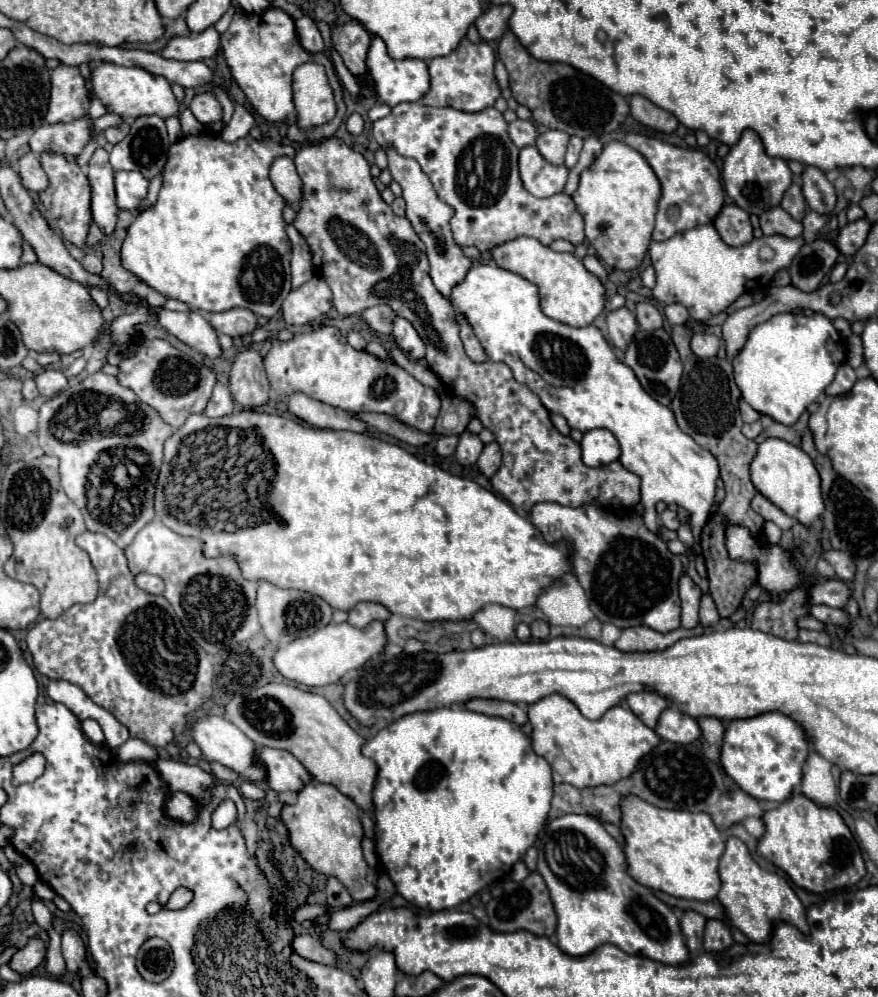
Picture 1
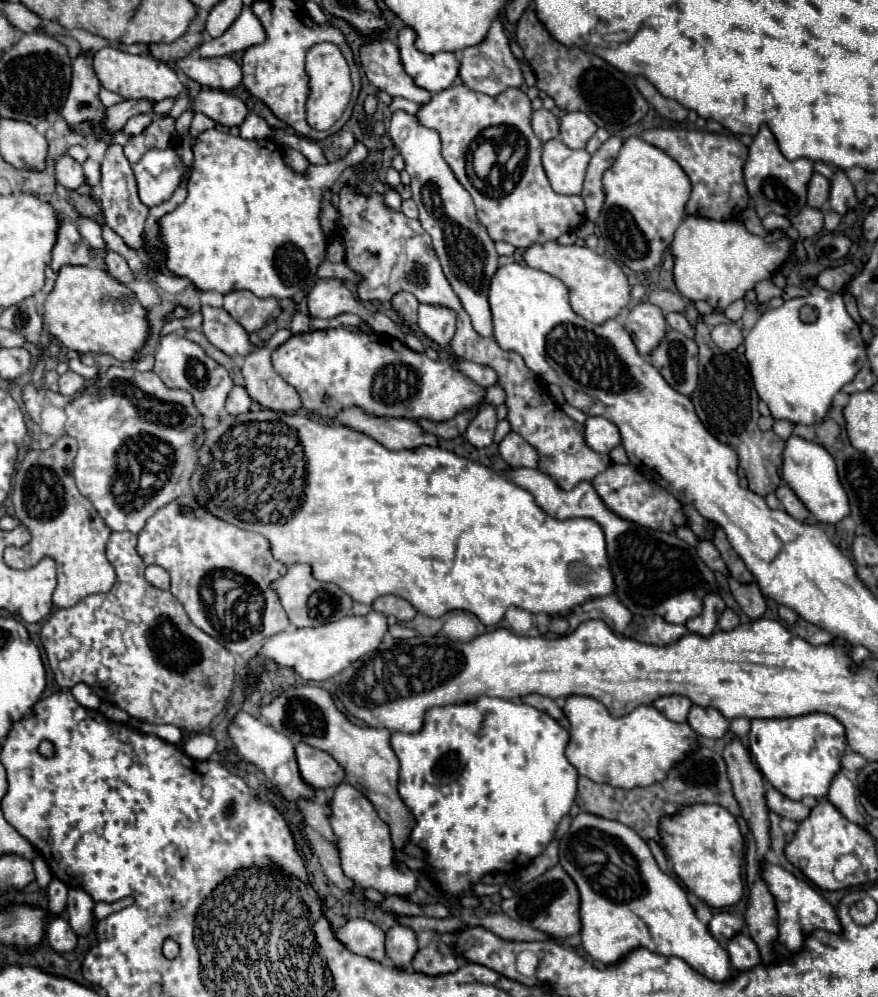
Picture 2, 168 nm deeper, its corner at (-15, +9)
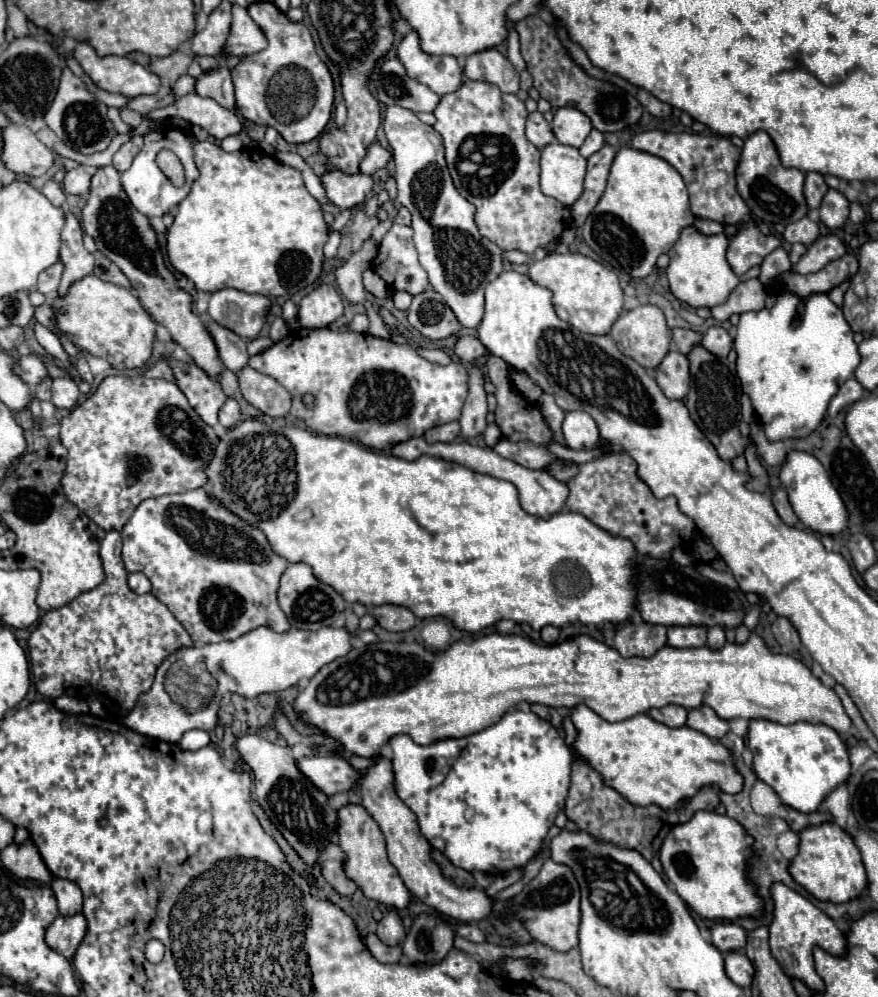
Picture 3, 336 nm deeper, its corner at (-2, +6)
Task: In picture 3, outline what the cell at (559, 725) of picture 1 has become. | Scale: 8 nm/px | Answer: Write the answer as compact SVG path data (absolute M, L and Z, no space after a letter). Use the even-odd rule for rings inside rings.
M584 704L572 708L572 722L578 728L574 742L578 756L590 762L590 766L602 774L604 782L632 804L656 804L662 810L670 810L678 808L686 796L694 796L702 784L718 786L718 790L726 794L738 794L744 786L744 778L734 766L732 752L718 740L710 740L688 726L668 728L648 714L608 722Z

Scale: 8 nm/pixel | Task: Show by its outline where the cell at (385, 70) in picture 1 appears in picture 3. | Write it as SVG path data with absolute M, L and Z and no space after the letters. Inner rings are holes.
M410 32L400 42L400 46L398 46L398 60L406 66L406 72L410 74L410 78L414 78L414 80L418 80L422 84L428 84L440 96L456 92L464 84L464 72L462 72L460 62L454 56L430 56L426 52L422 52L416 32Z

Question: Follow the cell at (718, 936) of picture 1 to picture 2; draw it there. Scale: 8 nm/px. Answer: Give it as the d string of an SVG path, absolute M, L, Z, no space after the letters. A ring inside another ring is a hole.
M737 933L735 937L731 937L727 943L727 953L729 953L731 965L737 971L747 971L757 963L761 963L759 947L747 933Z

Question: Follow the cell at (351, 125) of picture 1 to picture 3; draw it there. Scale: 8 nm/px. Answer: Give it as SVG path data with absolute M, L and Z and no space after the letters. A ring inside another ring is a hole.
M206 140L206 142L194 142L194 152L196 152L196 166L198 166L198 170L202 170L202 176L194 182L190 194L178 206L174 224L168 228L166 238L168 238L168 256L170 256L172 266L178 272L182 272L184 276L188 276L196 284L196 290L202 290L202 292L216 292L216 290L222 290L222 288L236 288L236 290L250 292L250 294L264 294L264 296L288 296L290 294L292 296L292 294L312 286L316 282L316 278L320 276L320 272L322 272L322 264L324 264L322 248L328 242L328 226L322 218L318 200L314 196L310 196L310 192L304 186L302 172L298 172L292 166L286 166L286 164L278 162L276 158L264 154L260 148L258 150L254 150L254 148L248 150L246 148L246 150L238 150L238 152L228 154L220 146Z

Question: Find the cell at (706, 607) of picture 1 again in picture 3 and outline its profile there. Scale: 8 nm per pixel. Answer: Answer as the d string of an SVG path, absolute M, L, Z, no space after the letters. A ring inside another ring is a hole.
M714 626L708 630L708 648L722 648L722 644L726 644L726 636L724 630L720 626Z

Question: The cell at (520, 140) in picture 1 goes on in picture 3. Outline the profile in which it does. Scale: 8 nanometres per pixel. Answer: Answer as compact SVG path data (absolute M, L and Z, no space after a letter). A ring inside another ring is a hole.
M536 110L532 114L528 114L528 122L526 122L526 136L528 140L536 146L536 148L544 148L546 144L554 142L554 132L552 126L544 120L544 116Z

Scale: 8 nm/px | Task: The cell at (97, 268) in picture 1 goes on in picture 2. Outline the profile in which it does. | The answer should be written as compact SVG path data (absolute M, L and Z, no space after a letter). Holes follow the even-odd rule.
M107 251L107 255L105 255L105 265L107 265L109 275L115 277L117 281L123 281L125 285L129 285L129 283L135 279L135 275L131 273L127 261L125 261L119 253L115 253L115 251Z

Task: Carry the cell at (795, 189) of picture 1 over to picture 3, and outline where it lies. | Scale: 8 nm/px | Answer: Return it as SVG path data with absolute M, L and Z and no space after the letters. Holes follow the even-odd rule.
M806 172L806 182L804 182L804 196L808 200L810 208L820 208L820 202L824 194L828 192L828 184L824 182L824 176L818 172Z

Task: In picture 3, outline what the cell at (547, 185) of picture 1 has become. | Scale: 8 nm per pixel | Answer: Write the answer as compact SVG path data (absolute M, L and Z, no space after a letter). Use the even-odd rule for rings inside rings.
M552 142L542 150L540 166L540 186L546 196L556 198L564 206L572 206L582 196L586 158L580 156L578 148Z

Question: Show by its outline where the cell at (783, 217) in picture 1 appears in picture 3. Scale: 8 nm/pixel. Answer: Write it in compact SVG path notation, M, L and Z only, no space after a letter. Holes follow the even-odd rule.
M802 218L798 222L792 222L786 226L784 230L784 240L790 242L790 244L796 244L796 242L802 242L806 246L810 246L816 238L820 236L820 228L816 222L812 222L810 218Z

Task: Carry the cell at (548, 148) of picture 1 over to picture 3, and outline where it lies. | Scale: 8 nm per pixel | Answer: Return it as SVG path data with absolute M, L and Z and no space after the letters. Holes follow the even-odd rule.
M558 108L552 120L552 130L558 142L580 148L592 130L592 124L582 112L578 112L578 108Z

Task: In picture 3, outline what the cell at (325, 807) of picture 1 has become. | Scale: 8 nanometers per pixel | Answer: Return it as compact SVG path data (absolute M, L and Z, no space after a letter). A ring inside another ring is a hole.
M350 804L338 810L338 820L340 820L340 826L338 826L340 842L338 844L348 854L348 860L344 864L346 876L352 878L362 888L364 896L368 896L370 900L382 902L396 910L404 910L410 902L410 892L386 856L386 842L384 842L384 836L378 824L372 820L372 816L366 812L364 806L356 806L356 804Z

